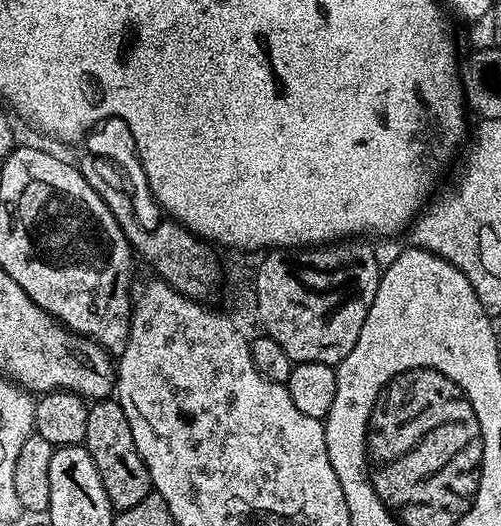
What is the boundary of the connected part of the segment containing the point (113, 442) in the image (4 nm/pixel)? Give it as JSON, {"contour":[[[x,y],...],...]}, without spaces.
{"contour":[[[107,396],[90,406],[84,445],[96,464],[96,472],[100,472],[100,480],[104,480],[108,500],[118,510],[132,508],[132,504],[140,504],[140,500],[152,493],[150,473],[136,448],[136,440],[132,440],[128,416],[124,416],[124,408],[113,397]]]}

